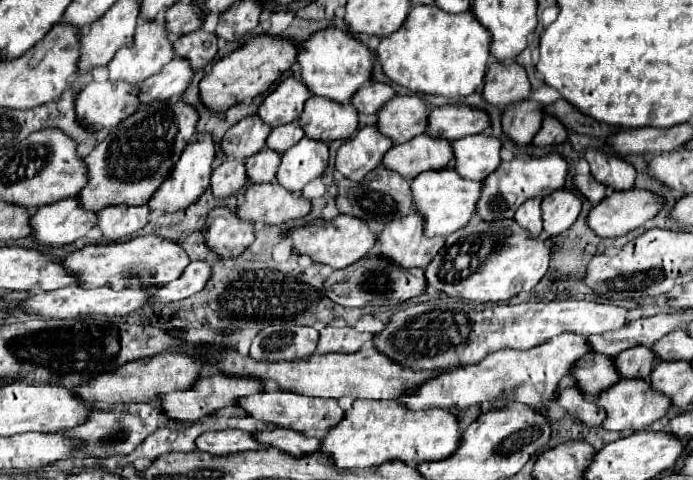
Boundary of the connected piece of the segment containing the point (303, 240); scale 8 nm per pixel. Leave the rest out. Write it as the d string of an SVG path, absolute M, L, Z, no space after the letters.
M337 215L333 219L333 223L329 223L329 221L327 223L311 223L311 225L289 229L285 233L285 237L291 237L293 251L297 255L307 255L307 257L311 257L313 263L329 265L333 269L349 267L351 263L355 263L361 257L365 257L377 243L377 239L371 233L369 225L365 221L349 217L349 215Z

